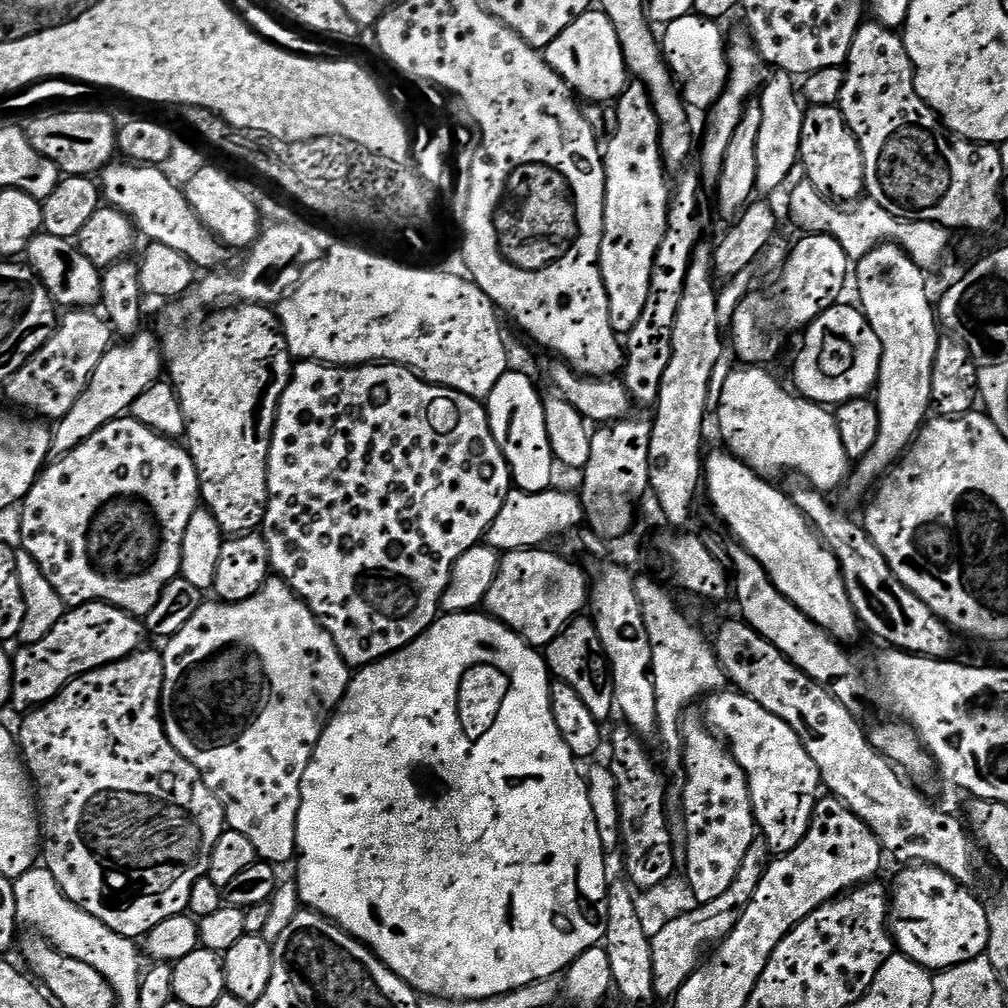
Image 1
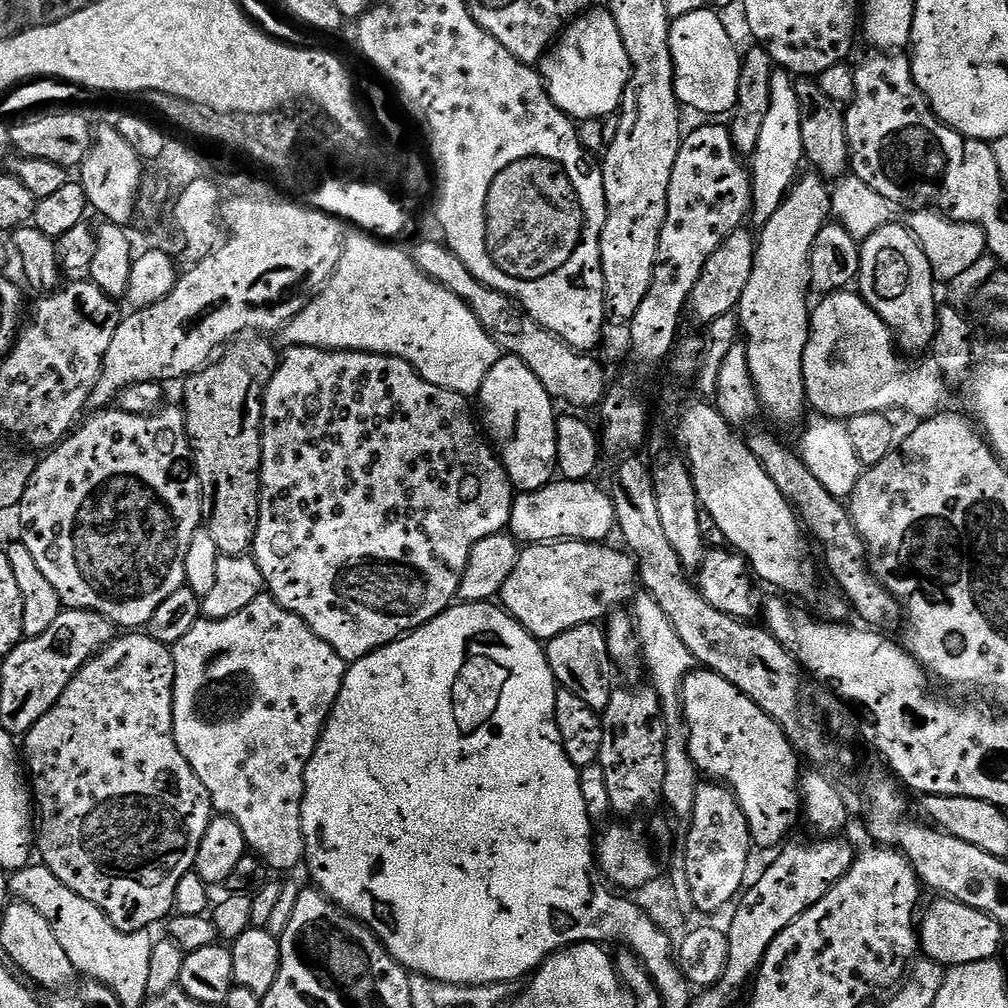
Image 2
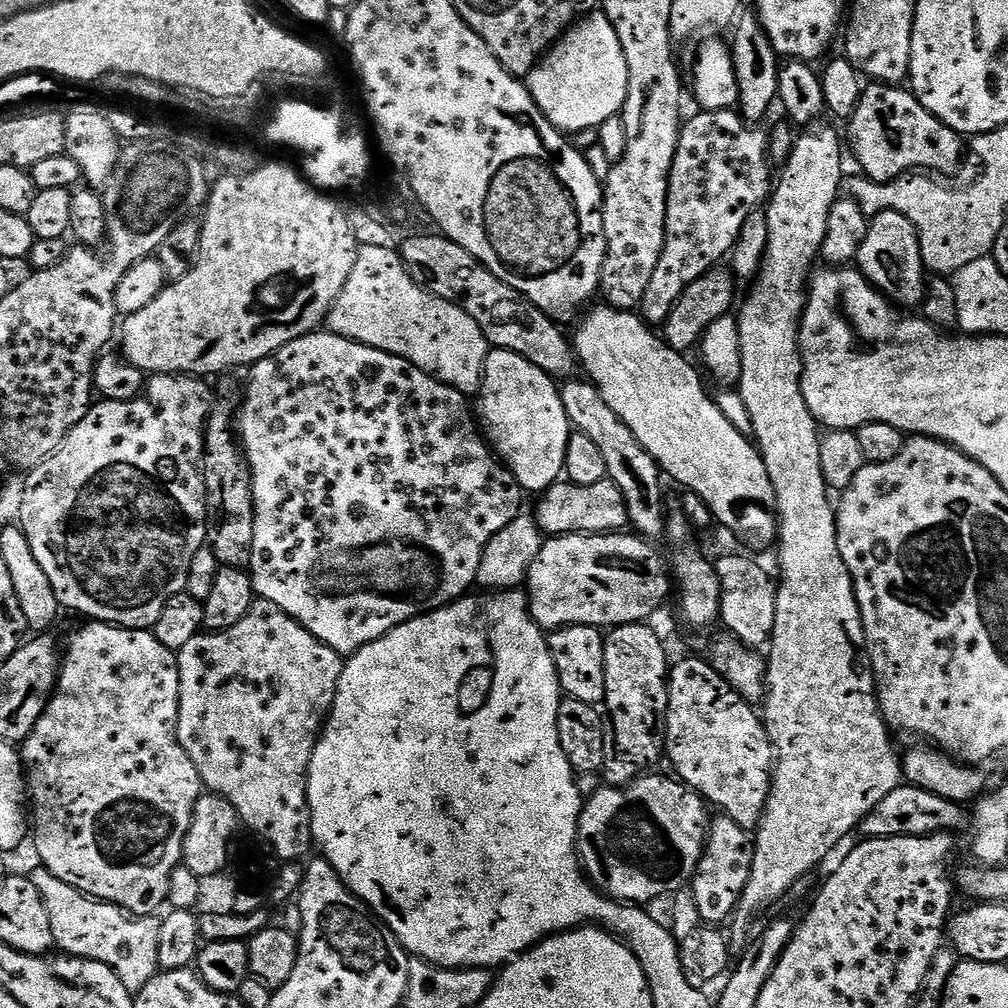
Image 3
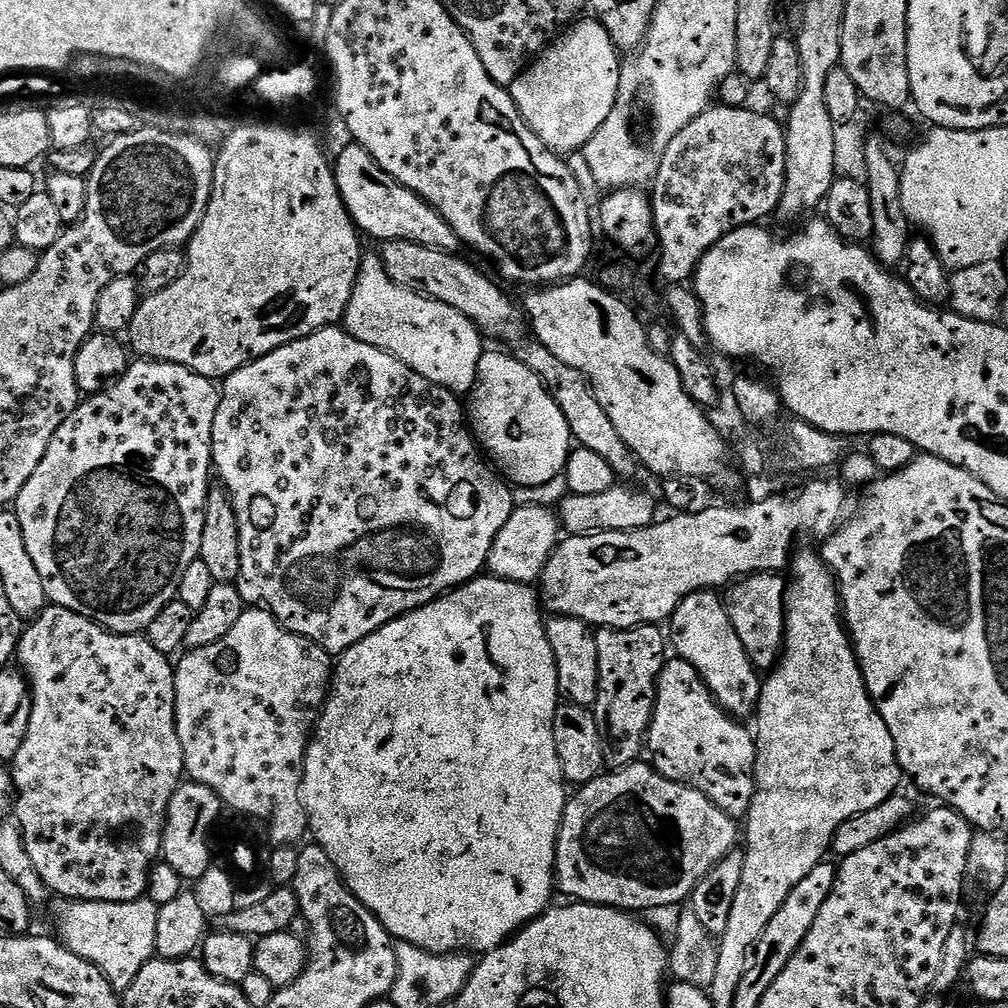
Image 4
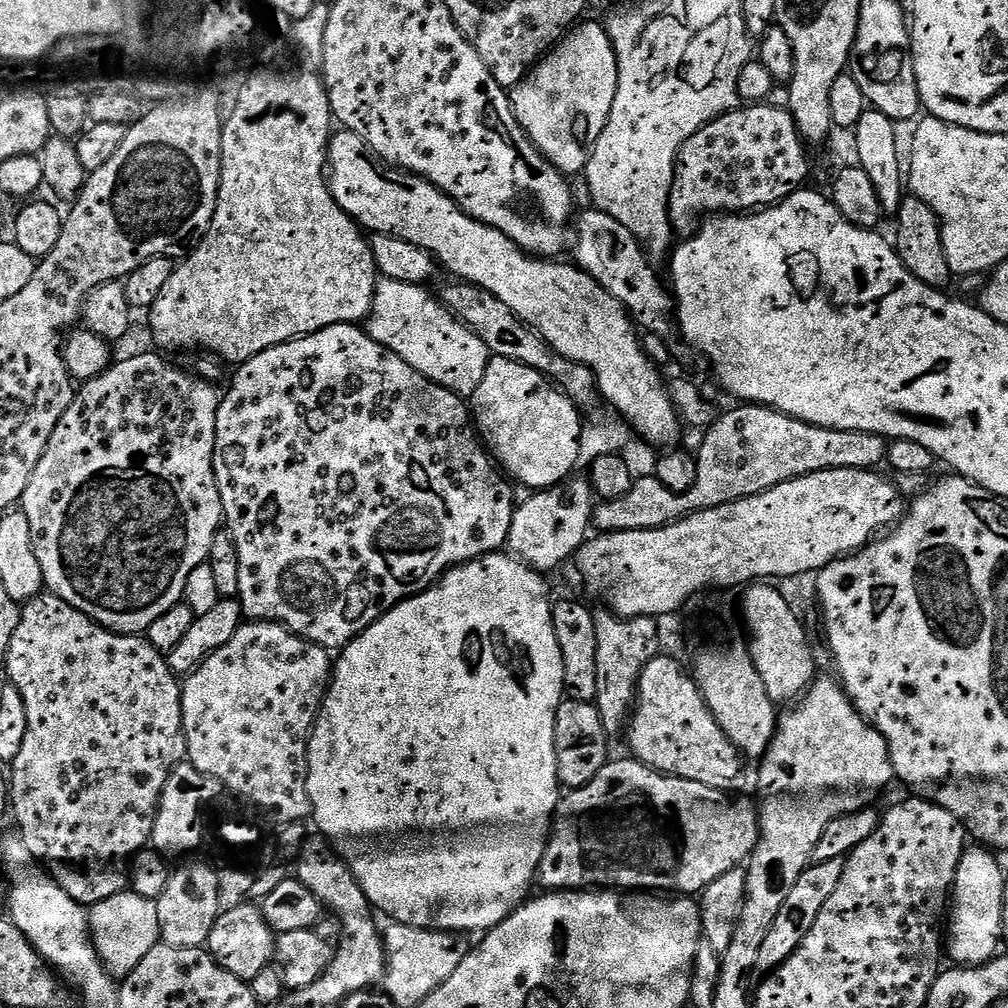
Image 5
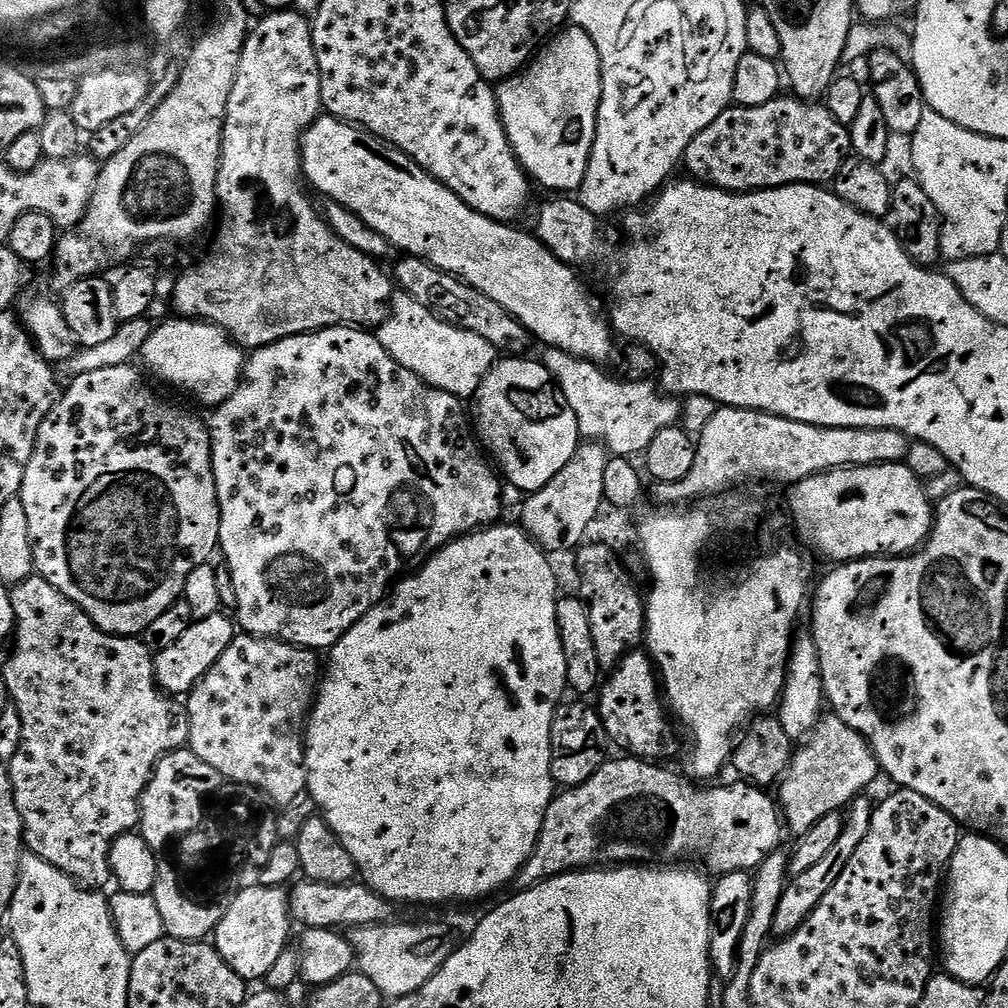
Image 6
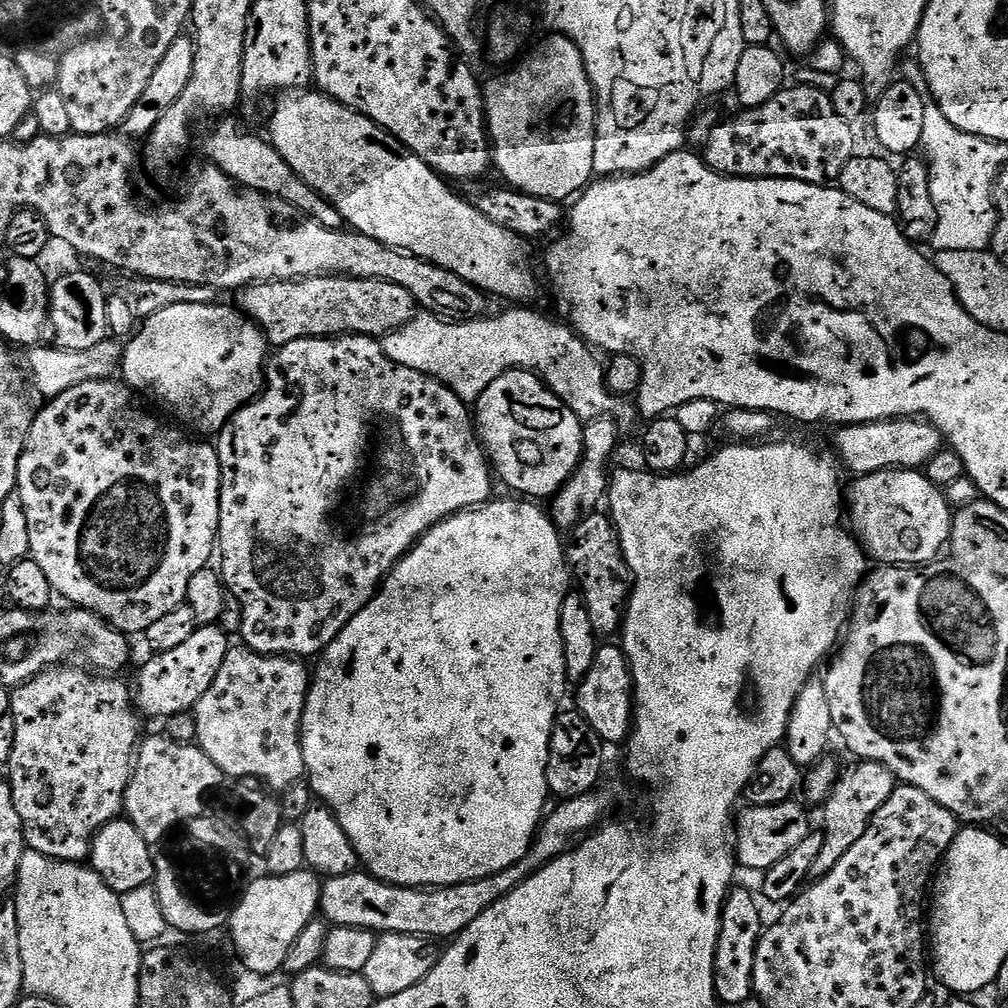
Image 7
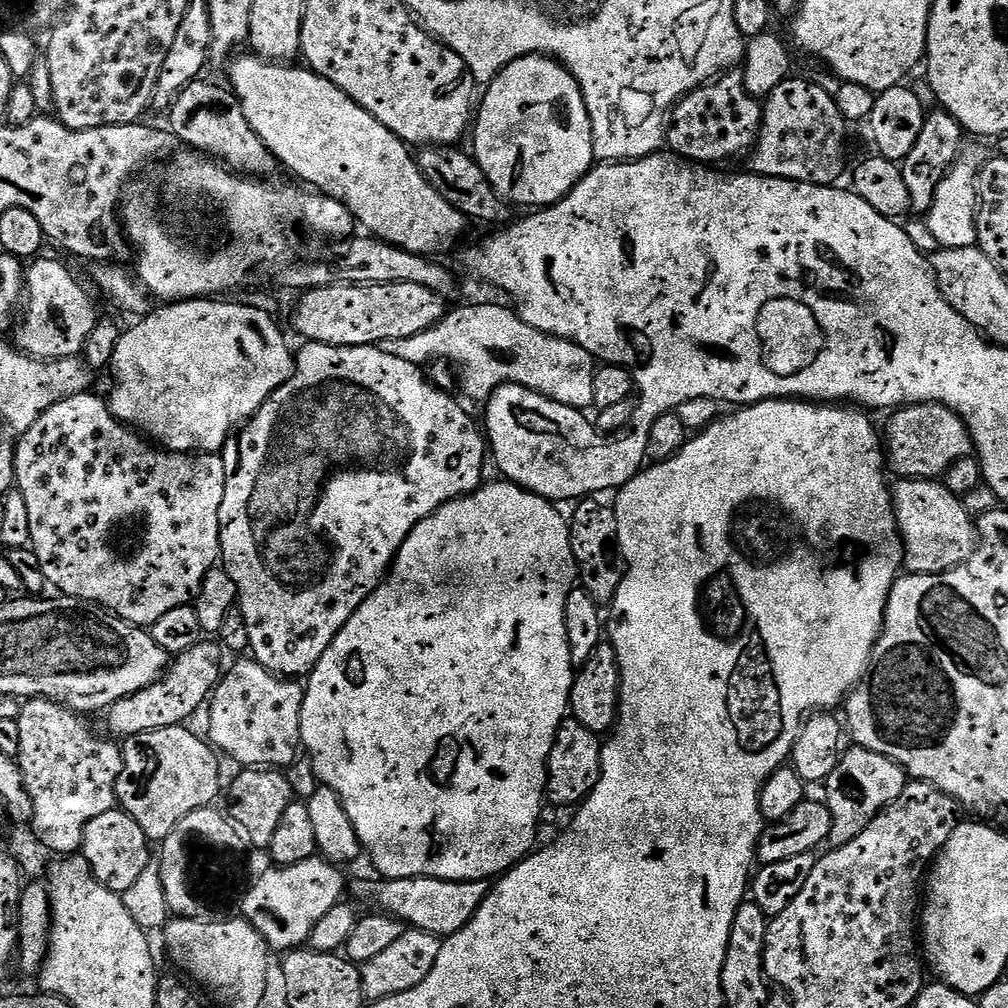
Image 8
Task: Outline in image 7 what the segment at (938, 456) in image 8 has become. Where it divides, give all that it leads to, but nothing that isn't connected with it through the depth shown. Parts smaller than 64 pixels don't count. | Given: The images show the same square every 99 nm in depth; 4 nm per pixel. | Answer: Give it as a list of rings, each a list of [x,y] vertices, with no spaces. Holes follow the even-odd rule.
[[[923,418],[875,420],[872,424],[850,424],[839,429],[836,436],[838,460],[856,476],[890,472],[898,468],[923,469],[945,447],[946,441],[933,424]]]

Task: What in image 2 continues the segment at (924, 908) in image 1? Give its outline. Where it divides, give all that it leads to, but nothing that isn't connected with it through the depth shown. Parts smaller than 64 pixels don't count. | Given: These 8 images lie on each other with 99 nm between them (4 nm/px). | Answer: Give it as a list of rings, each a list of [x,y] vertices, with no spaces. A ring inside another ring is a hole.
[[[936,898],[925,912],[923,909],[922,919],[918,924],[918,944],[923,955],[941,966],[969,964],[999,957],[1000,943],[1004,936],[1005,929],[1000,927],[994,917],[947,898]]]

